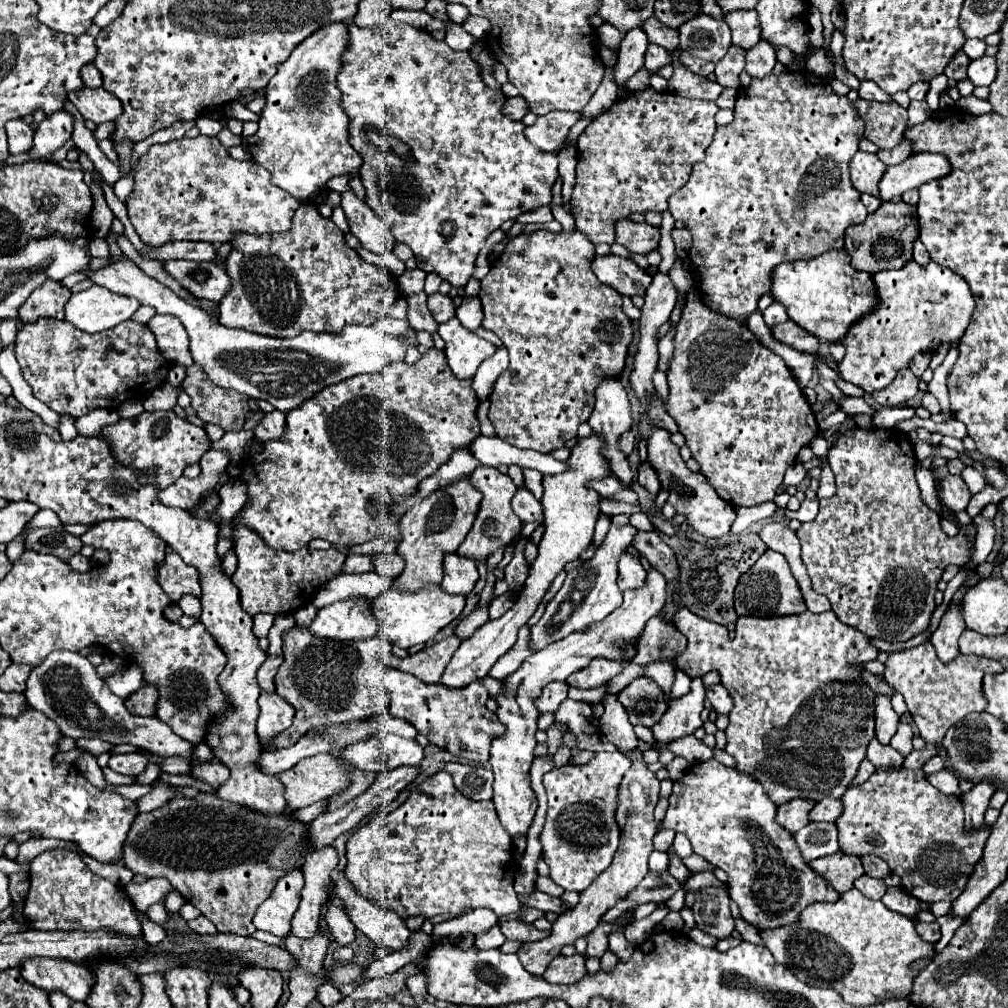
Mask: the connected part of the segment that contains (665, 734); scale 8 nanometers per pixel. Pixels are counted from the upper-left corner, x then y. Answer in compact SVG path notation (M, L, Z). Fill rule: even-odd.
M702 677L693 679L691 691L685 697L671 699L667 713L661 717L657 725L651 727L659 747L665 747L665 743L673 739L693 735L703 725L699 717L703 711L703 699L705 699L705 689Z

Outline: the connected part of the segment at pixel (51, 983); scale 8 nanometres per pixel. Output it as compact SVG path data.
M33 957L23 961L21 975L45 993L61 991L73 1001L87 1001L95 985L95 975L87 967L51 957Z

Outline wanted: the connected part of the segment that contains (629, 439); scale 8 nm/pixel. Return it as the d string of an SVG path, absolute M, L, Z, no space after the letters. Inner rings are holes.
M625 431L621 437L619 437L619 449L629 455L633 449L635 449L635 433L633 431Z

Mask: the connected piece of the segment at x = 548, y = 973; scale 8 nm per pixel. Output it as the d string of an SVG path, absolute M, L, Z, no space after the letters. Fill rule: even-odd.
M557 955L549 967L547 967L543 977L551 983L575 983L587 973L585 969L585 959L583 955Z

